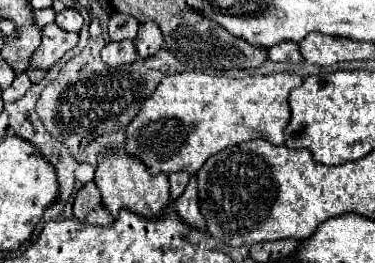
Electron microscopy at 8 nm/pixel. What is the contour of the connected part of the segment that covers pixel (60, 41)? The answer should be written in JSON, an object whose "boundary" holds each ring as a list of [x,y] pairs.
{"boundary":[[[50,22],[42,28],[40,46],[30,56],[28,68],[50,70],[76,44],[78,44],[78,34],[66,34],[56,26],[56,22]]]}

